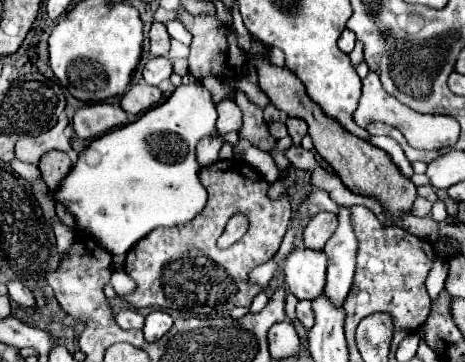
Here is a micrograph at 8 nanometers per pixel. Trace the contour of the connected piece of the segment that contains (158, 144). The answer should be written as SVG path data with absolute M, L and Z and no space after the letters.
M200 82L180 84L166 102L150 108L138 120L92 140L88 148L78 154L74 168L70 168L66 180L62 180L62 188L58 188L58 192L48 192L48 196L52 202L62 202L66 204L66 208L70 208L78 232L86 232L86 236L98 240L98 244L102 244L102 248L106 248L106 252L110 252L112 256L124 256L154 228L188 222L204 208L206 188L198 180L200 166L194 158L196 142L202 140L202 136L222 136L224 144L236 148L240 140L236 132L220 134L216 128L216 118L216 104L206 86L202 86Z

